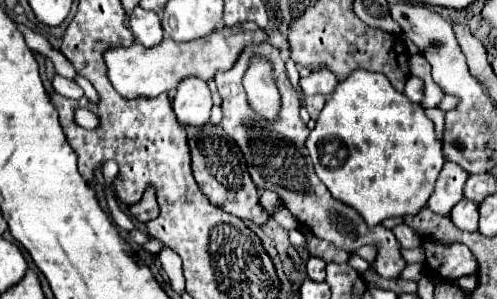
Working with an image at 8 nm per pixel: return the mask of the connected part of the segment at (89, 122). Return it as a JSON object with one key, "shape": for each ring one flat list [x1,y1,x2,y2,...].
{"shape":[[76,109,76,123,80,123,86,129,96,129,98,127,98,119,92,111,88,109]]}

